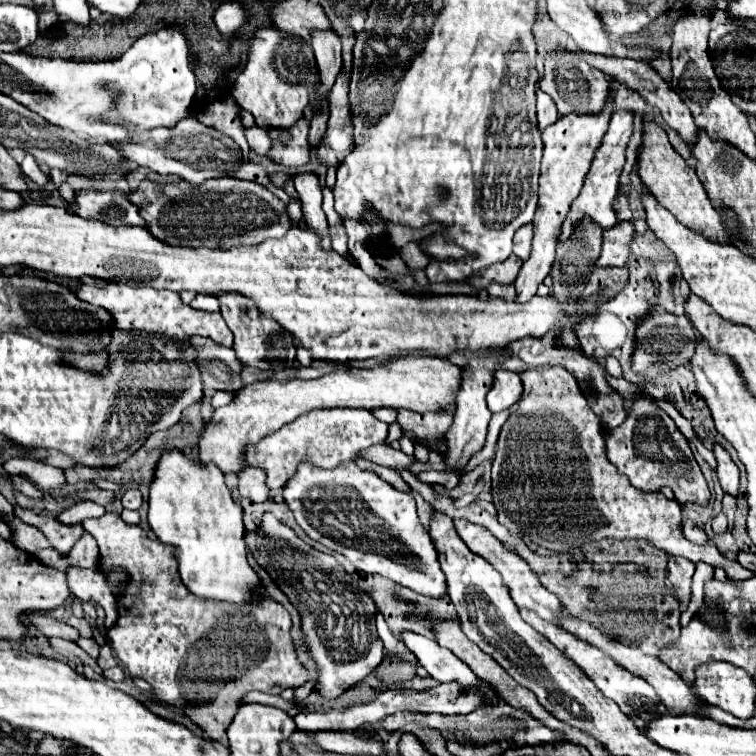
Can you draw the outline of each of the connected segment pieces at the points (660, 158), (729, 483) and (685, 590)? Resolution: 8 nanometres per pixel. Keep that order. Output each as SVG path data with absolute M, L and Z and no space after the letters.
M644 121L642 127L642 143L638 147L638 175L644 181L644 185L656 195L660 205L672 211L680 223L698 229L702 235L712 237L714 241L732 243L730 235L736 231L736 227L730 227L730 221L722 223L722 215L712 207L696 171L690 169L686 161L672 149L666 131L654 121Z
M714 445L714 455L718 459L716 475L718 475L718 481L722 485L722 491L732 495L732 497L740 497L740 491L738 491L738 479L740 479L738 477L738 467L734 465L730 455L720 445Z
M670 557L670 561L668 561L668 581L672 583L676 597L680 599L682 605L690 603L692 575L694 575L694 563L692 561L686 561L684 557Z

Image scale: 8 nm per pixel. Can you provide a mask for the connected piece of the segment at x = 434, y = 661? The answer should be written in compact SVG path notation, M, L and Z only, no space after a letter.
M404 633L406 647L416 655L420 665L438 681L438 683L450 683L456 681L464 689L482 691L480 679L472 673L468 665L464 665L454 653L440 647L434 639L426 639L416 633Z

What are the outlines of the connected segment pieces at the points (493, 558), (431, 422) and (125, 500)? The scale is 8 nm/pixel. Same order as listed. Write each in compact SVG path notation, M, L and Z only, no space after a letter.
M454 519L454 525L456 525L456 531L458 531L460 539L468 545L468 549L470 549L472 553L484 557L484 559L486 559L490 565L494 565L494 569L502 575L502 581L504 581L504 585L508 587L510 597L514 599L514 603L516 603L518 607L532 609L532 611L536 611L542 619L546 619L546 621L550 621L550 623L554 623L554 625L560 627L560 615L566 615L566 609L562 607L562 603L558 601L558 597L554 597L550 591L546 591L546 589L540 585L538 577L530 571L530 567L528 567L526 561L522 561L516 553L510 553L510 549L506 549L506 547L504 547L490 531L486 531L484 527L474 525L474 523L466 521L466 519Z
M398 409L398 423L404 431L424 437L428 441L436 441L438 435L444 435L452 423L452 411L438 409L438 413L414 413L408 409Z
M126 489L122 495L120 495L120 501L122 501L122 507L124 509L134 509L134 511L138 511L140 509L140 505L144 503L144 497L142 497L142 493L140 493L140 489Z

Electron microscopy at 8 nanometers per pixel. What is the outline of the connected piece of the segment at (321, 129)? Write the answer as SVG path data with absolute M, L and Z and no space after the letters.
M324 109L324 113L318 113L318 115L310 117L310 133L308 133L310 147L318 145L318 141L326 133L326 121L328 121L328 111L326 109Z

